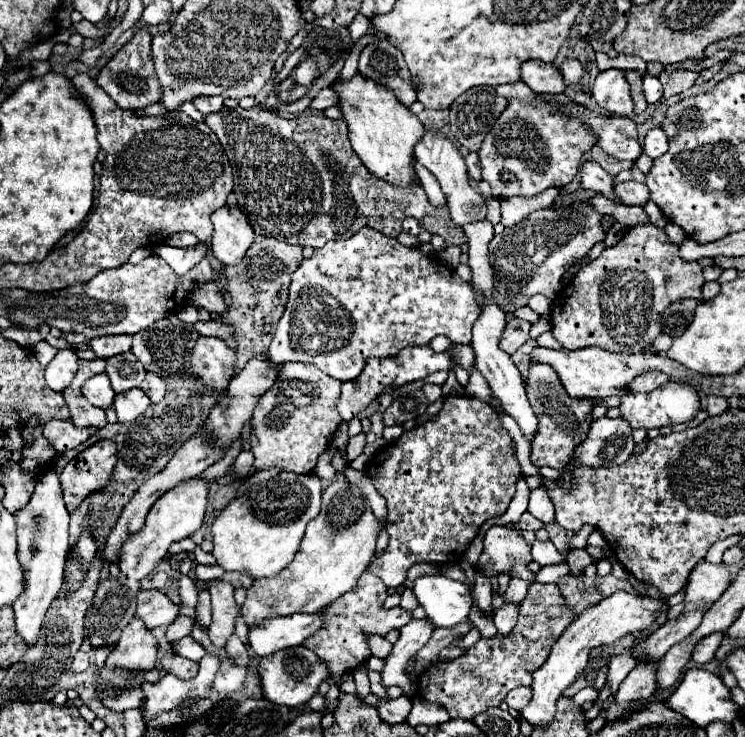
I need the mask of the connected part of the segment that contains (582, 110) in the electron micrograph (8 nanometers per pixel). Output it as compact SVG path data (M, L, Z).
M561 105L565 113L573 117L581 117L599 137L599 147L617 157L617 159L627 159L635 161L641 155L641 145L637 141L637 127L631 119L627 117L601 117L587 107L581 105Z

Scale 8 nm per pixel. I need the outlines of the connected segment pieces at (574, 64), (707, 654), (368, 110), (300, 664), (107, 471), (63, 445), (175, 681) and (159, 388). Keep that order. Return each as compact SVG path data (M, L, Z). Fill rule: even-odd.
M567 57L561 65L561 73L565 77L565 83L571 85L571 83L579 83L581 75L583 75L583 65L579 63L579 59L575 57Z
M713 633L713 635L701 639L701 641L695 645L691 659L693 659L695 663L699 663L699 665L711 661L713 655L715 655L715 651L717 651L717 647L721 645L721 639L723 639L723 633Z
M361 73L353 75L351 79L337 79L333 89L339 97L339 109L343 113L343 119L349 127L351 147L365 163L365 167L373 175L399 187L417 183L417 175L413 169L413 149L425 133L425 127L421 125L417 115L401 105L397 97L393 97L393 91L389 91L389 87L369 77L363 77Z
M303 645L281 649L281 651L275 651L269 657L263 657L259 661L257 673L261 677L263 697L269 699L271 703L287 705L287 707L297 707L297 705L307 703L317 693L319 683L329 677L327 669L325 669L325 663L313 651L305 649Z
M101 439L81 451L61 473L61 489L67 511L73 513L85 497L109 485L109 477L117 463L117 445L111 439Z
M59 419L47 421L45 431L43 431L43 435L53 443L53 447L59 453L65 453L69 449L79 447L79 441L87 441L95 433L99 433L99 429L89 429L89 427L81 429L81 427L73 425L71 419L67 419L67 421L59 421Z
M205 655L199 661L199 673L197 677L183 681L175 677L173 673L165 673L157 685L145 685L145 711L143 711L143 721L155 719L163 711L173 711L181 705L181 701L189 697L207 697L211 683L217 675L219 667L219 657L217 655Z
M147 373L147 377L143 379L143 393L151 399L151 403L159 403L165 397L165 383L161 381L161 377L157 377L155 373Z

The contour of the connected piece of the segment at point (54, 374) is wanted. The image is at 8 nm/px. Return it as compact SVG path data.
M71 349L57 351L57 355L53 357L53 361L45 367L47 385L53 391L57 391L57 393L65 391L71 385L75 373L77 373L77 361L79 359L77 359L77 355Z

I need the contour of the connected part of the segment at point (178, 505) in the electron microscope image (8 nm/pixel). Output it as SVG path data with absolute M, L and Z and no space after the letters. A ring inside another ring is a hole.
M191 479L189 483L181 483L177 489L171 489L163 497L155 501L151 507L145 525L141 531L129 535L129 539L121 547L119 557L119 577L107 575L95 591L93 603L85 613L85 639L89 639L91 647L103 647L109 643L117 643L123 627L135 617L137 609L137 593L141 591L141 581L169 555L167 549L171 543L177 543L185 537L191 537L203 523L205 505L207 505L207 481Z

